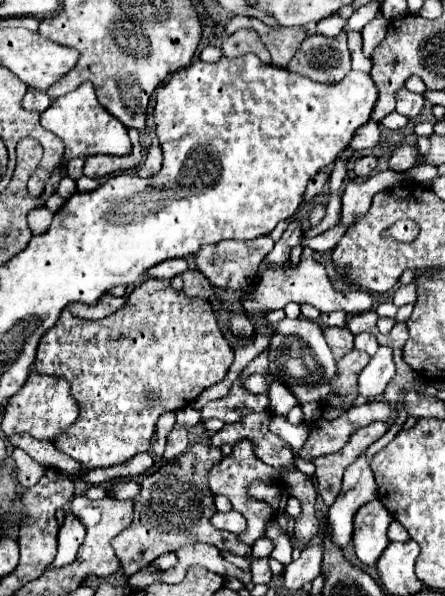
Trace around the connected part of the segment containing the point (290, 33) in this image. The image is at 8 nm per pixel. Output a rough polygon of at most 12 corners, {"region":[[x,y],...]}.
{"region":[[243,16],[272,54],[272,66],[286,68],[306,38],[302,27],[273,29]]}

